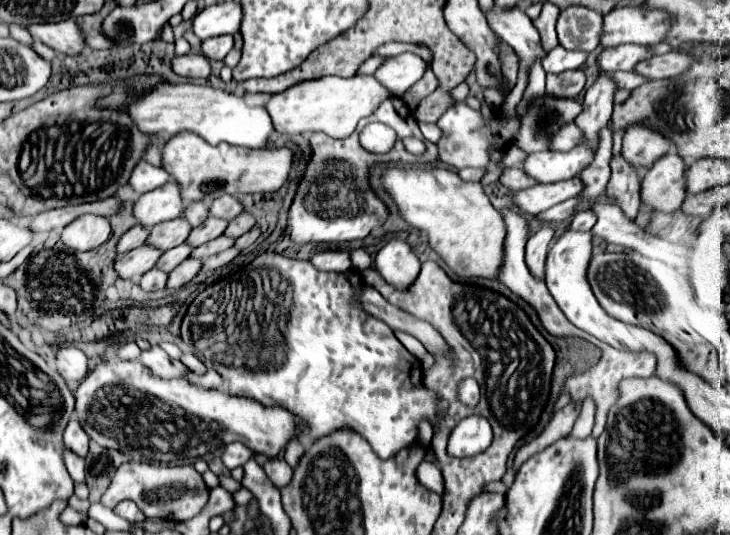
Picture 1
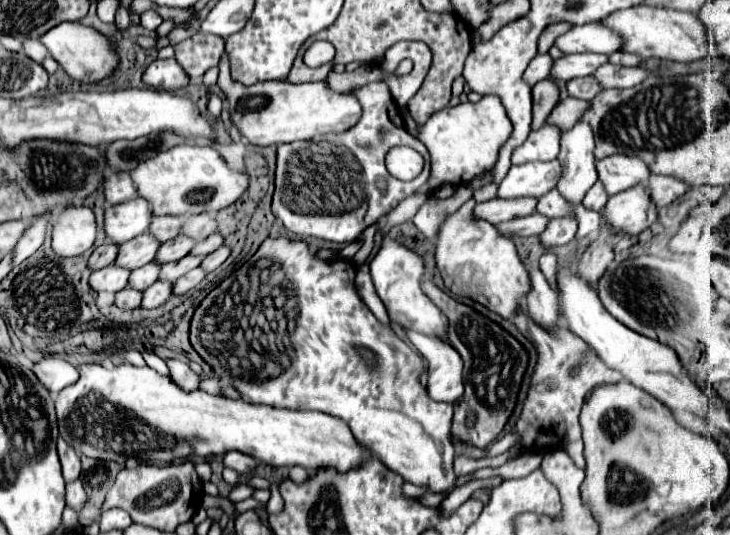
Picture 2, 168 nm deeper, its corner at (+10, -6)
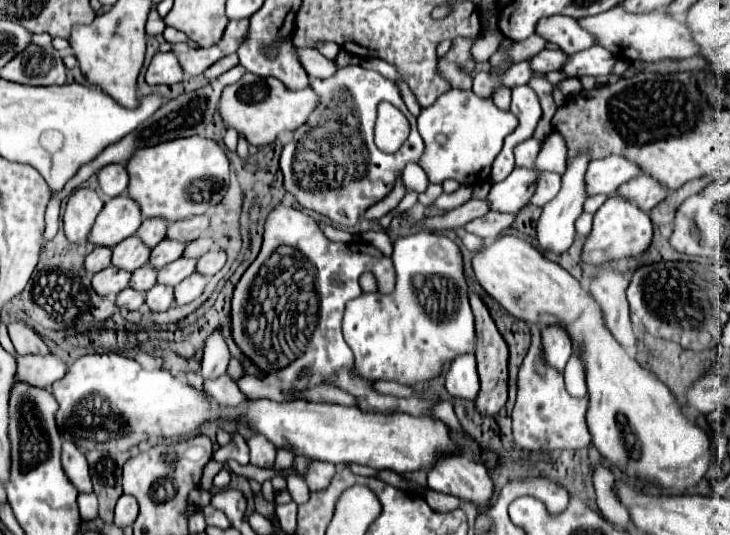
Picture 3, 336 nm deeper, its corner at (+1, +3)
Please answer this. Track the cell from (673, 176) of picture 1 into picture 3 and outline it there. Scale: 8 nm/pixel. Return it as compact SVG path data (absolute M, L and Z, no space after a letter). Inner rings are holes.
M611 196L599 208L599 212L595 212L593 230L587 236L587 242L583 248L583 262L599 266L599 264L605 264L609 260L637 256L649 246L651 236L653 236L653 226L651 226L649 212L643 212L641 208L631 204L631 200L627 200L627 198Z

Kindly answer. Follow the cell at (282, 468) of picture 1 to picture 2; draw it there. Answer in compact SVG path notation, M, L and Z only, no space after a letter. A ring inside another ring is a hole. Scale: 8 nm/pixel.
M276 483L270 485L270 493L272 493L272 497L270 497L270 501L268 501L268 513L274 515L274 513L280 513L280 511L284 509L284 499L282 499Z

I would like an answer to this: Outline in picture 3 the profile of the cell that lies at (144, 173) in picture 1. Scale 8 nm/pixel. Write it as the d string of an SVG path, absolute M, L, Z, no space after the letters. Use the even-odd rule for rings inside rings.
M109 164L107 168L99 170L99 186L101 192L109 198L121 196L129 188L129 174L123 164Z

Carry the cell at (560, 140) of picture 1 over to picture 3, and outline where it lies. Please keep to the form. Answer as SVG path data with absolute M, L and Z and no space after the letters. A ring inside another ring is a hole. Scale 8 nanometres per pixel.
M527 138L527 140L519 142L515 146L515 164L517 166L533 166L541 144L543 144L543 140L537 140L537 138Z

